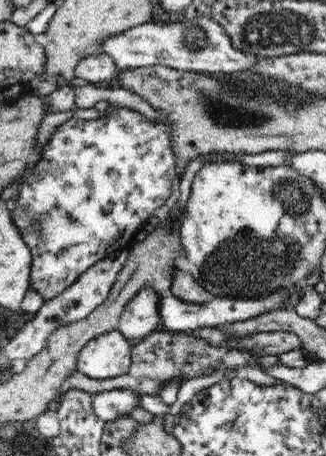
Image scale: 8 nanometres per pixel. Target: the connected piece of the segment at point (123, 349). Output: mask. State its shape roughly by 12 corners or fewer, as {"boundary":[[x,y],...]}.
{"boundary":[[117,329],[90,340],[77,370],[94,379],[129,371],[132,346]]}

